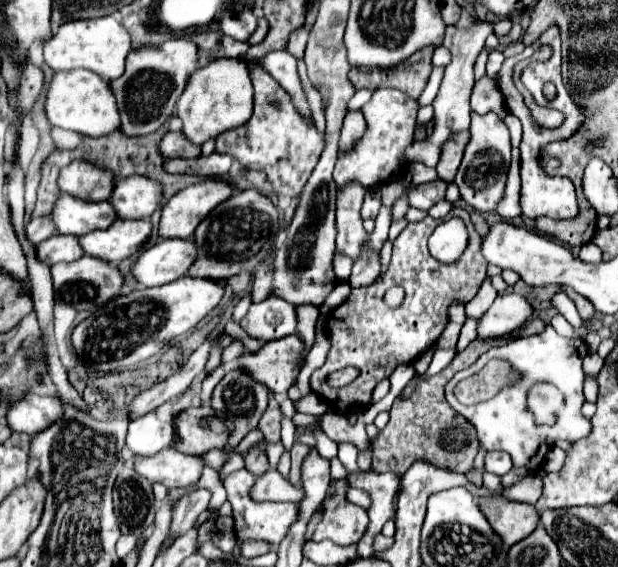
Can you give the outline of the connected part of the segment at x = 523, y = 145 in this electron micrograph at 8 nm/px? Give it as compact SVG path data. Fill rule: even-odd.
M530 46L530 48L532 48L532 50L526 50L526 52L522 52L522 54L518 54L518 56L506 58L504 64L502 64L502 68L500 68L500 72L496 74L496 80L498 80L498 84L500 84L500 90L502 90L504 98L506 98L508 110L510 110L514 116L520 118L522 128L524 128L524 136L522 136L522 142L520 142L520 178L522 178L520 208L522 208L522 216L526 216L526 218L550 216L550 218L556 218L556 220L574 218L574 216L578 214L578 202L576 202L574 184L572 184L568 178L550 178L550 176L546 176L546 172L544 172L542 166L540 166L538 152L540 152L542 146L546 146L546 144L550 144L550 142L554 142L554 140L564 140L564 138L572 136L572 134L580 128L584 116L582 116L580 108L574 104L574 108L564 110L564 122L562 122L558 128L544 128L544 126L540 126L540 124L532 118L530 110L528 110L526 104L524 104L522 94L516 90L516 86L514 86L514 82L512 82L512 68L514 68L514 64L520 62L526 54L534 52L534 46Z

